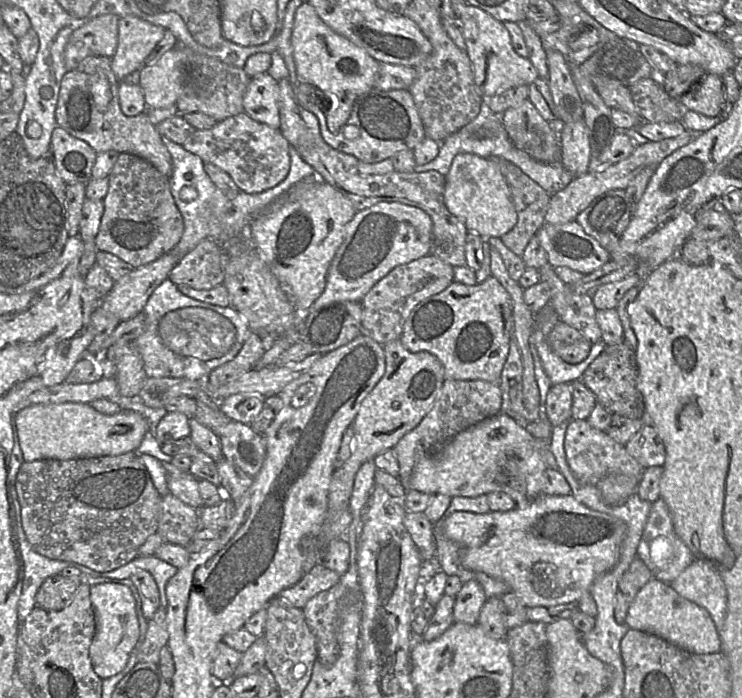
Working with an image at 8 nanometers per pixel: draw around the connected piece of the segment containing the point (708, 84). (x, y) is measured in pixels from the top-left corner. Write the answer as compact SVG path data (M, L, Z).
M707 73L678 100L684 110L707 117L719 116L725 107L725 88L720 76Z

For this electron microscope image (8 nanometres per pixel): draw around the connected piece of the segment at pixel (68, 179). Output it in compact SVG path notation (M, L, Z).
M57 126L52 132L50 151L57 173L66 184L90 181L98 153L88 143Z

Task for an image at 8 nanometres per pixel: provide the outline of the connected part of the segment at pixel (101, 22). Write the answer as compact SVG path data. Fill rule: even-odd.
M104 14L73 31L64 52L66 70L75 69L89 56L112 58L118 43L119 20L115 14Z

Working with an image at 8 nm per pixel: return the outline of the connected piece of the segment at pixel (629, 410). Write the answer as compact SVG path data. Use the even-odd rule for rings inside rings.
M621 342L607 346L587 367L581 380L595 395L598 403L603 405L611 414L646 420L643 396L637 389L637 376L636 352Z

